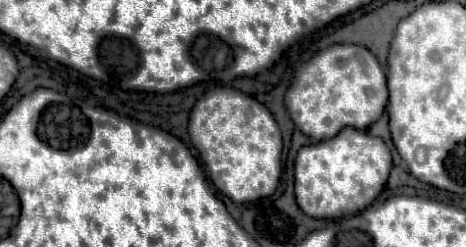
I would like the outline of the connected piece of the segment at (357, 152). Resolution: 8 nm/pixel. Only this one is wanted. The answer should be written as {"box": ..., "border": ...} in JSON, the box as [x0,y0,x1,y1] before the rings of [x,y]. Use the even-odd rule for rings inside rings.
{"box":[294,127,392,219],"border":[[[344,127],[336,137],[306,145],[294,163],[294,195],[298,207],[314,219],[338,219],[366,209],[388,181],[392,157],[380,137]]]}

